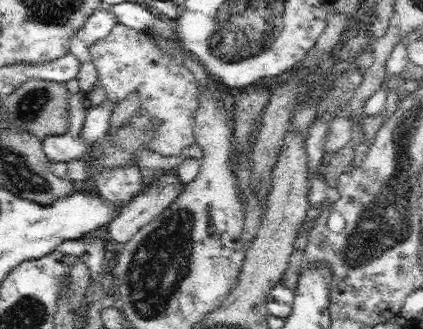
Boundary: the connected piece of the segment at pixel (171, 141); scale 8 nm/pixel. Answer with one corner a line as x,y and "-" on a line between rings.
118,22
104,39
89,47
89,52
107,99
117,104
128,95
136,94
140,102
137,111
151,115
155,132
147,149
170,157
195,143
193,133
196,111
200,106
200,83
179,60
164,53
152,36

